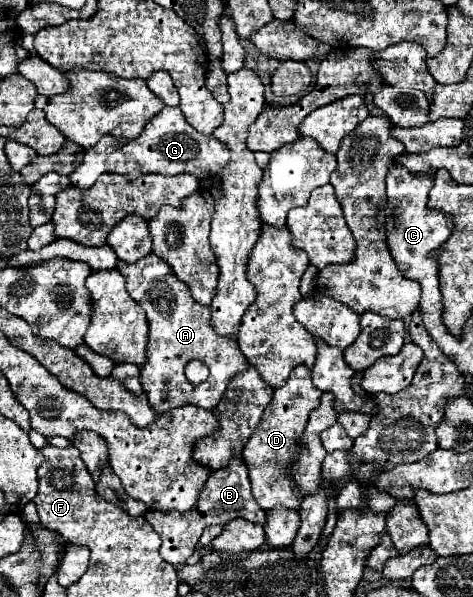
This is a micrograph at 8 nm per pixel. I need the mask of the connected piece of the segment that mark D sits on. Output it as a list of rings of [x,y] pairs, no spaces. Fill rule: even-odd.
[[[299,365],[291,371],[291,377],[275,389],[271,403],[267,405],[257,429],[243,447],[243,459],[249,469],[253,497],[263,511],[269,511],[277,505],[287,509],[299,509],[303,495],[297,495],[299,485],[291,477],[291,465],[299,455],[299,437],[305,431],[309,413],[319,407],[323,391],[319,391],[311,381],[311,371],[307,365]]]

